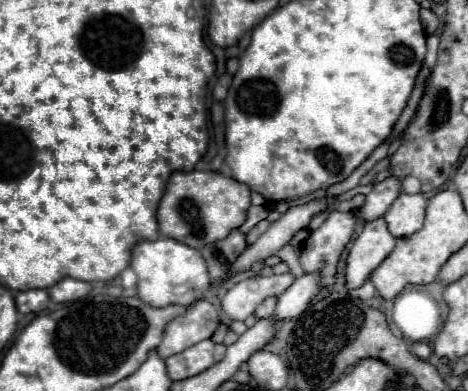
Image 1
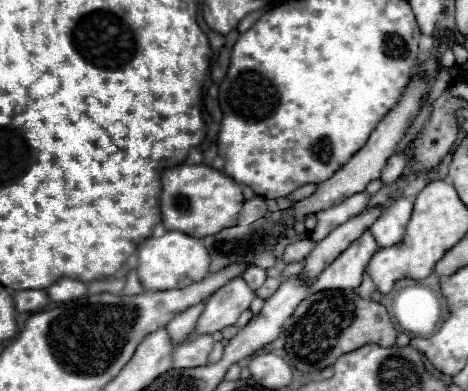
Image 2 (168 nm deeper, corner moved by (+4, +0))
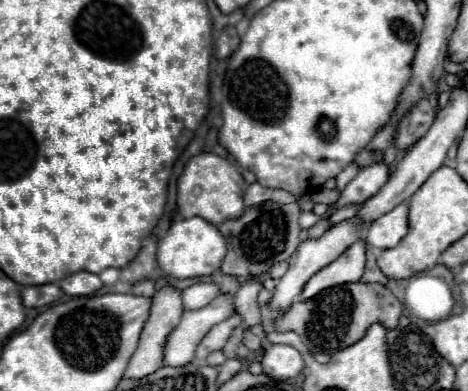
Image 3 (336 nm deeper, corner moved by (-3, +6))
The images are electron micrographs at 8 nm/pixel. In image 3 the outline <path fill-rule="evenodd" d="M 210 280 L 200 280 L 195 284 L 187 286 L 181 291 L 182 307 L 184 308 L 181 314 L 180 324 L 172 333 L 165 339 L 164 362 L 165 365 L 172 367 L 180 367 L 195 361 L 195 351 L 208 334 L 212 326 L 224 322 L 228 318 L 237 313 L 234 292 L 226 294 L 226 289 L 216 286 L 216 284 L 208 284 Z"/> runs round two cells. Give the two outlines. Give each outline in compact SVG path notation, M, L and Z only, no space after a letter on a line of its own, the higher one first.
M208 279L200 280L187 286L186 289L180 290L184 311L200 310L210 303L215 296L221 294L222 287L218 288L216 284L208 284L208 282L210 282Z
M222 289L221 294L215 296L210 303L200 310L188 310L181 314L180 324L172 333L165 339L164 362L165 365L172 367L180 367L195 361L195 351L203 340L204 336L208 334L212 326L224 322L228 318L237 313L236 303L234 299L234 292L226 294L226 289Z

